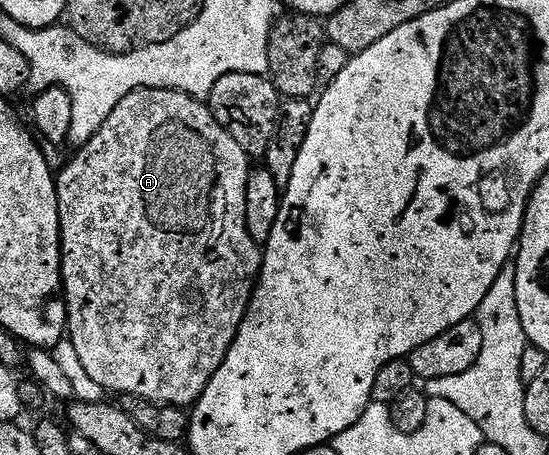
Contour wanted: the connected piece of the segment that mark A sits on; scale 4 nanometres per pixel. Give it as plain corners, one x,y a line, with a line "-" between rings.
138,89
129,95
125,95
125,99
121,99
121,103
117,103
117,107
113,107
113,115
109,115
109,119
105,119
105,123
101,123
101,127
95,132
93,139
89,139
84,145
78,146
74,152
75,158
63,170
58,170
55,178
57,207
59,208
59,246
63,248
61,296
67,305
66,336
73,343
73,348
77,351
77,356
82,367
85,367
86,374
108,394
119,393
118,395
123,397
140,397
146,401
153,401
157,405
194,406
195,402
199,400
199,396
205,391
205,387
209,387
209,379
213,379
213,375
217,375
217,367
221,367
221,363
225,363
225,355
245,319
247,308
251,302
251,294
254,293
259,279
259,271
263,268
261,246
249,235
245,223
245,187
247,186
247,174
249,172
247,152
243,150
241,143
237,143
237,139
233,139
233,135
229,135
229,131
225,131
225,127
221,127
221,123
217,123
217,119
211,114
210,108
200,98
190,97
172,89

